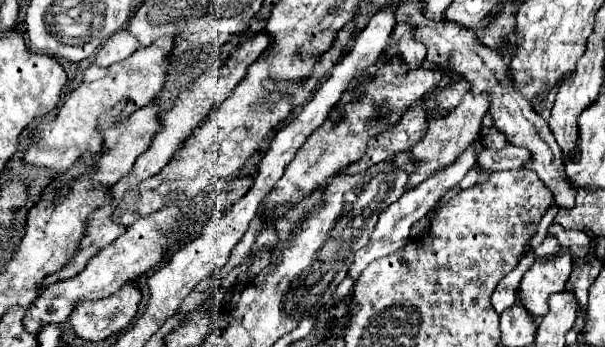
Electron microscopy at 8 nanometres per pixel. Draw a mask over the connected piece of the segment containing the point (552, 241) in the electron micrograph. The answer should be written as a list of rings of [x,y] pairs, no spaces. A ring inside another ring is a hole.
[[[546,236],[544,242],[534,248],[534,258],[540,260],[540,258],[544,258],[544,256],[554,256],[558,250],[560,250],[558,240],[556,240],[554,236]]]

